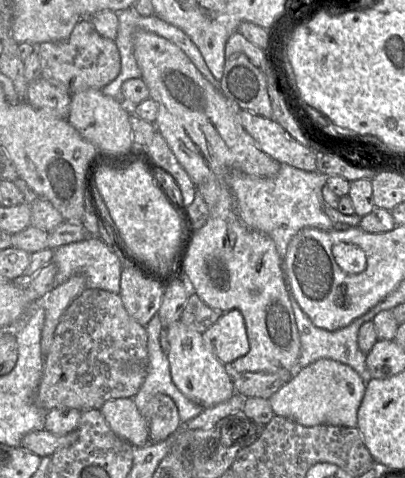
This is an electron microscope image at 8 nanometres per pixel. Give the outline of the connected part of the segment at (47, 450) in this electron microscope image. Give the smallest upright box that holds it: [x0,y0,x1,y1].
[21,429,78,456]

